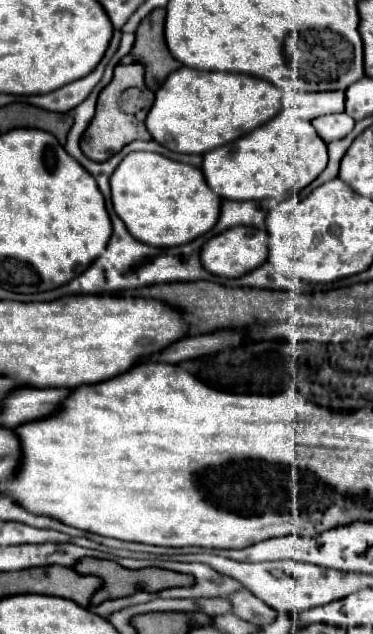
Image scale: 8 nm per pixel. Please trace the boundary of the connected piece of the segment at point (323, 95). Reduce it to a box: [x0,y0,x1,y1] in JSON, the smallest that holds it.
[281,90,344,121]

